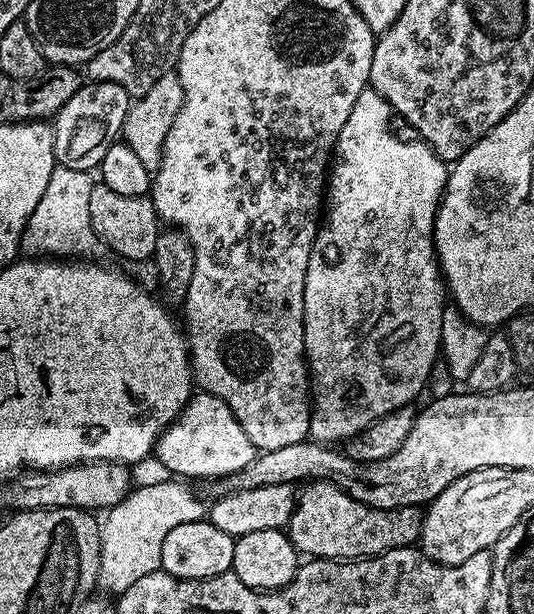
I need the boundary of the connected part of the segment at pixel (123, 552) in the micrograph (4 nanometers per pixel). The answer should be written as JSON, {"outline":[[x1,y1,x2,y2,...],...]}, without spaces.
{"outline":[[179,479,159,481,156,485,143,485,127,494,127,497,114,507,106,510,99,531,99,580,98,588,107,595,123,593,137,579,145,575,158,573,161,569,161,543,173,527,181,523,193,523,204,520,205,505,202,505]]}

